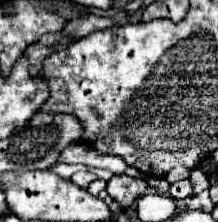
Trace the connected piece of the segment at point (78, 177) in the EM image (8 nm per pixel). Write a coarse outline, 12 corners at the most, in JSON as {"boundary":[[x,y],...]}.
{"boundary":[[78,171],[70,177],[74,185],[88,187],[96,175],[92,171]]}

